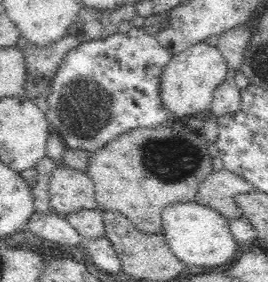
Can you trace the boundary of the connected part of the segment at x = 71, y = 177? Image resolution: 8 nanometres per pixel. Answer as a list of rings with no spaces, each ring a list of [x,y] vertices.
[[[68,166],[53,169],[49,184],[49,204],[58,215],[97,208],[94,182],[86,172]]]

